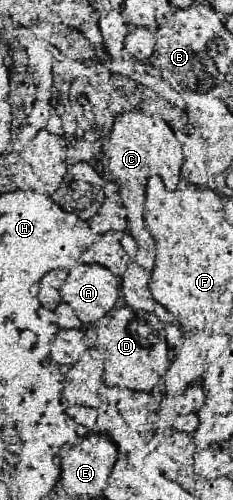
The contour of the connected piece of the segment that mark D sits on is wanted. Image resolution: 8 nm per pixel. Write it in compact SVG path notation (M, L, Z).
M118 310L110 316L110 320L102 326L98 334L98 348L102 352L102 360L106 366L104 384L116 386L120 390L136 390L136 392L152 392L166 368L168 368L168 346L164 338L164 324L152 320L150 316L134 310Z

